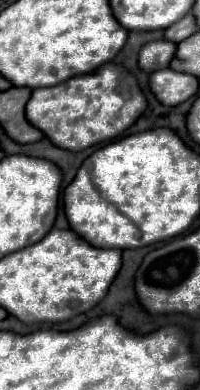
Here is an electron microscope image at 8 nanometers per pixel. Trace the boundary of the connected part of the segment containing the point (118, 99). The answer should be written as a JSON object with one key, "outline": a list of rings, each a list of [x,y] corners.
{"outline":[[[105,63],[93,73],[71,77],[55,87],[35,89],[25,107],[25,117],[29,117],[29,123],[37,125],[55,147],[81,151],[119,137],[137,121],[145,107],[147,99],[137,79],[125,67]]]}

